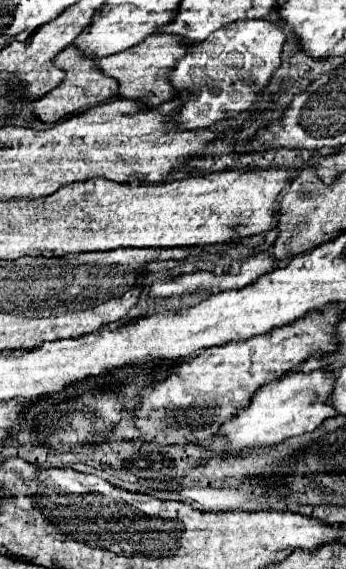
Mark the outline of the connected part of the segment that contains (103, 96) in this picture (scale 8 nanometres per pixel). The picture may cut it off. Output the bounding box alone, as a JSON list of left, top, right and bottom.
[31,47,117,123]

